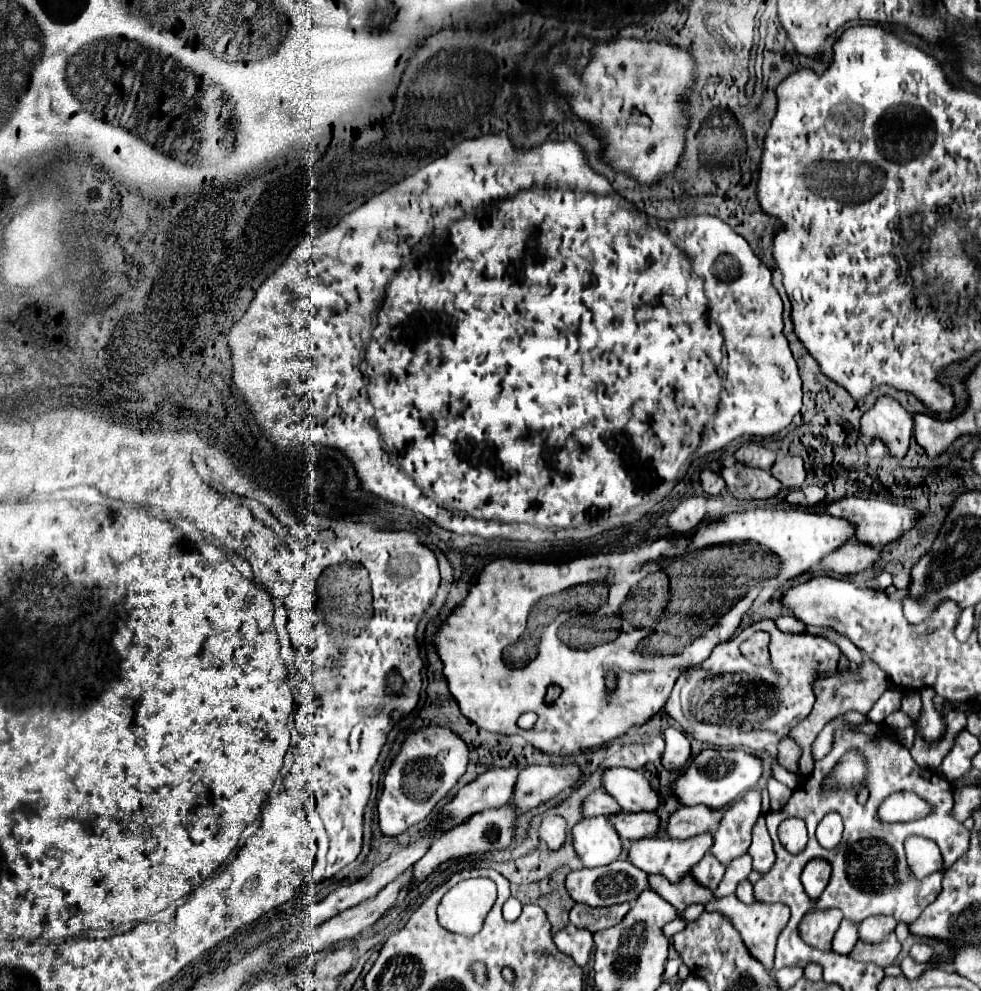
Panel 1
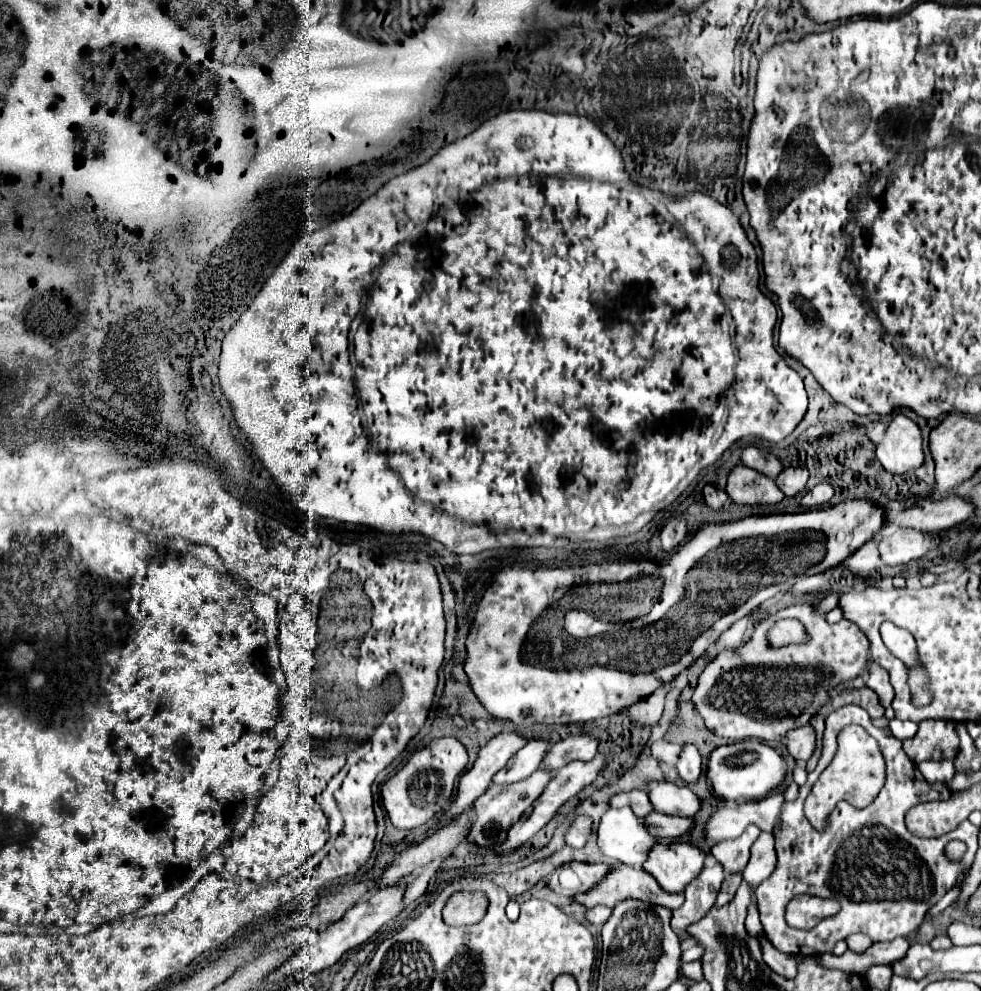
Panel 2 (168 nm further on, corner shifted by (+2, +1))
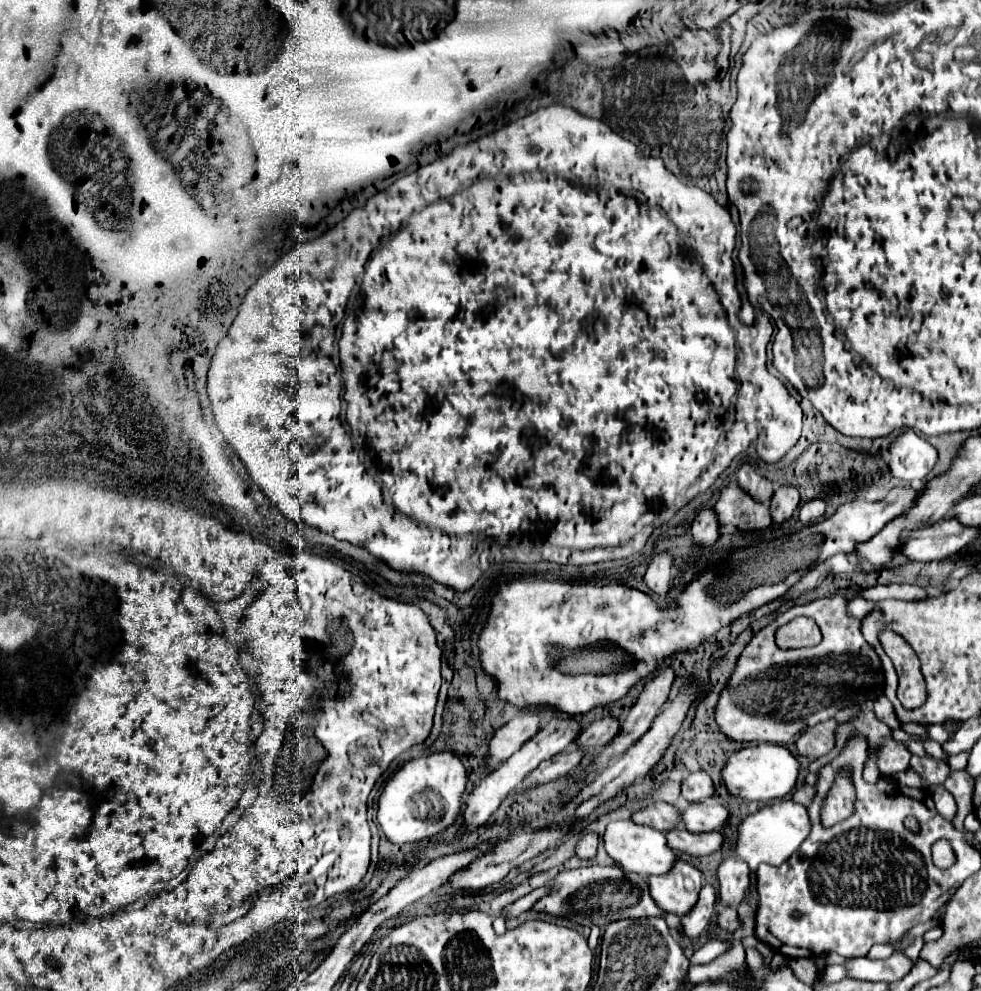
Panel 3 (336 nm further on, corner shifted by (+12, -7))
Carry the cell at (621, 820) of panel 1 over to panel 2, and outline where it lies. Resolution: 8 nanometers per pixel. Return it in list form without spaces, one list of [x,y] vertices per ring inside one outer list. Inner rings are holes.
[[[651,813],[649,817],[645,817],[649,827],[651,827],[651,833],[665,839],[665,837],[671,837],[671,839],[679,839],[683,837],[685,833],[689,833],[695,825],[693,819],[685,819],[685,817],[675,817],[675,815],[665,815],[665,813]]]

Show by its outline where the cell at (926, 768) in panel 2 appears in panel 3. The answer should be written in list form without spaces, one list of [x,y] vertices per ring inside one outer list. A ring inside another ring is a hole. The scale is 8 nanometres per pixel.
[[[907,769],[907,771],[901,771],[895,775],[895,779],[907,787],[919,787],[919,789],[927,789],[927,783],[913,771],[913,769]]]

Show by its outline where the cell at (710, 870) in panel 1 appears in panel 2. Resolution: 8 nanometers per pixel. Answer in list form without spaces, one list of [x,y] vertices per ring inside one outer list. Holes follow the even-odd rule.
[[[719,863],[703,867],[701,875],[685,889],[685,903],[673,911],[671,927],[675,931],[685,931],[691,923],[703,919],[703,915],[707,915],[707,911],[715,905],[723,879],[725,871]]]

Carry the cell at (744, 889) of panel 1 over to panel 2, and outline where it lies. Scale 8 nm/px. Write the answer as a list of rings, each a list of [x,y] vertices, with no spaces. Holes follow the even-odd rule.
[[[749,905],[749,915],[747,915],[747,931],[753,935],[753,937],[759,937],[763,935],[763,927],[761,927],[761,921],[759,921],[759,911],[755,905]]]

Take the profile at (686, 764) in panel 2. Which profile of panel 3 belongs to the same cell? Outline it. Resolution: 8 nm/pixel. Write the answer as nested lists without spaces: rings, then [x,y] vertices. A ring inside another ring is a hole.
[[[695,771],[689,773],[683,781],[681,781],[681,795],[687,801],[703,801],[707,797],[713,795],[713,783],[711,777],[705,771]]]

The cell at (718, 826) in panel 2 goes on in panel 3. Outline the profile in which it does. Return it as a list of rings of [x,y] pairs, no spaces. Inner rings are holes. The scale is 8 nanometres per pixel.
[[[779,799],[763,805],[759,811],[741,819],[735,829],[735,853],[743,859],[749,869],[757,869],[761,863],[781,865],[809,835],[809,817],[803,805],[793,803],[791,799]]]

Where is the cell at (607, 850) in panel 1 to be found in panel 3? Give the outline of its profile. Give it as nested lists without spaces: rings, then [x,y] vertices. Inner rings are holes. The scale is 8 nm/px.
[[[611,821],[603,833],[603,843],[607,855],[615,861],[617,867],[623,871],[635,871],[639,875],[661,875],[673,865],[677,857],[667,847],[665,835],[661,831],[647,825],[637,825],[633,821]]]

